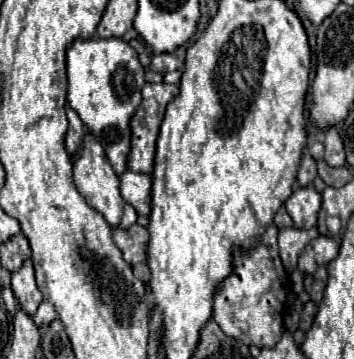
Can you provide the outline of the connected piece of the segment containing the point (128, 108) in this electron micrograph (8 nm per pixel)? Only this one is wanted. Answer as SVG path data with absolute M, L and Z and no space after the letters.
M111 37L111 39L77 39L69 49L67 49L67 101L69 105L77 111L85 127L99 137L103 143L107 157L115 169L117 175L121 175L127 169L127 151L131 143L131 131L129 131L129 121L135 109L141 103L141 87L145 85L145 71L137 59L137 51L123 39Z

